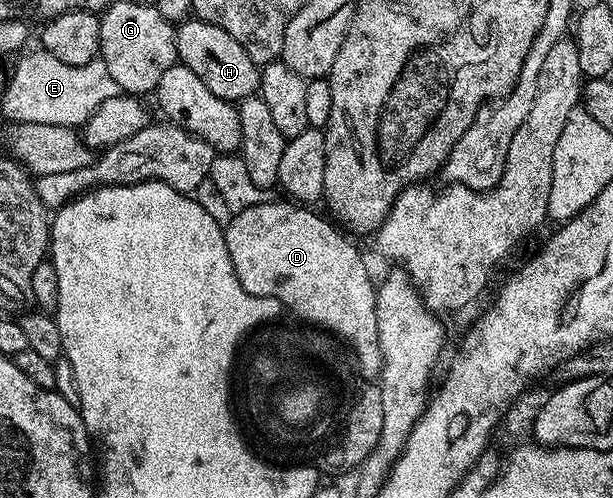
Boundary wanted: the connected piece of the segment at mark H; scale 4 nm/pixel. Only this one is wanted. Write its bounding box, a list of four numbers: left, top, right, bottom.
[174,17,259,101]

